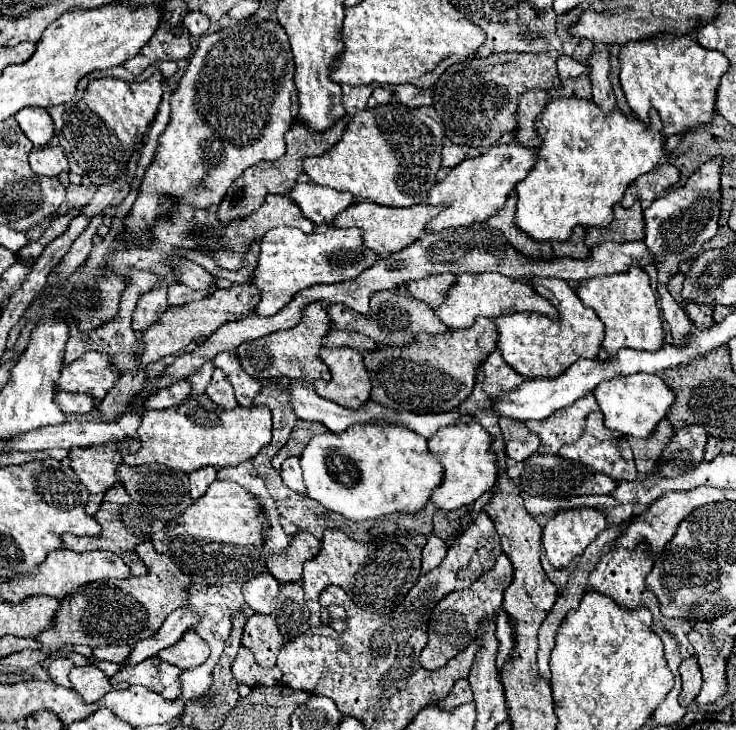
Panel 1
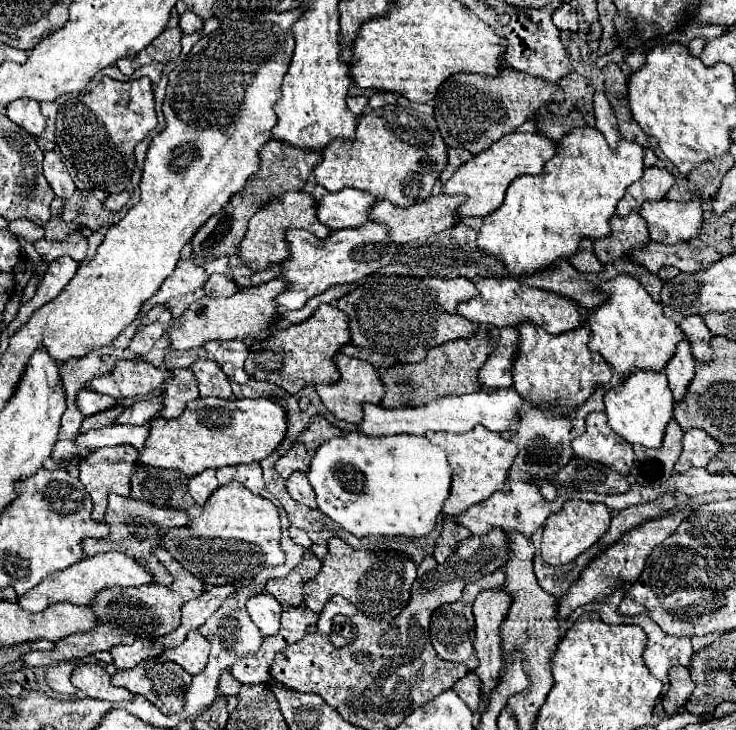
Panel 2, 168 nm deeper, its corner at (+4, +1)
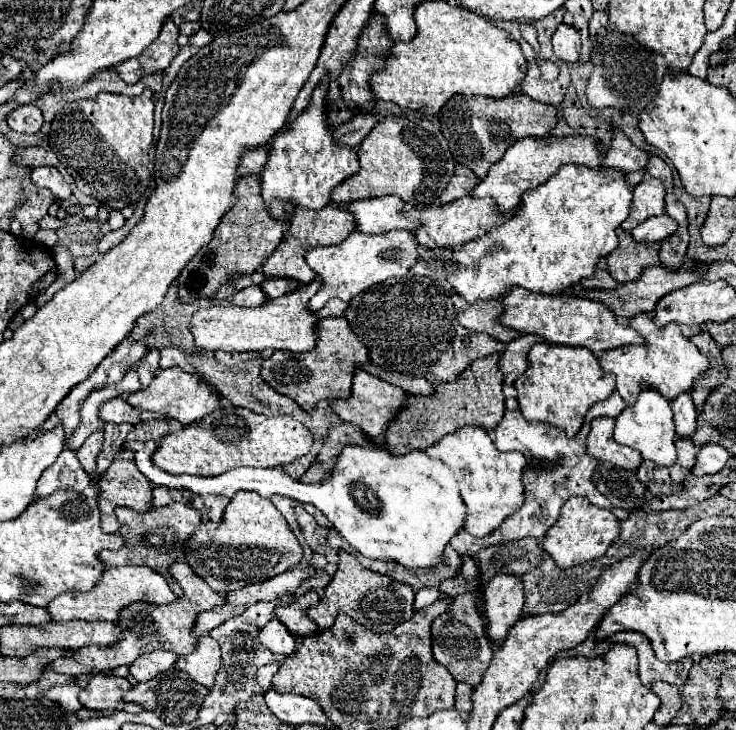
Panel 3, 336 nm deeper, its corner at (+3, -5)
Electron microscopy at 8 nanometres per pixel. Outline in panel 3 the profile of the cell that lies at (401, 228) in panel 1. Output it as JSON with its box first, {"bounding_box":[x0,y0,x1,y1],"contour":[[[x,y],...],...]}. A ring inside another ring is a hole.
{"bounding_box":[405,195,507,249],"contour":[[[471,195],[455,199],[453,203],[447,203],[447,205],[429,206],[425,209],[407,208],[405,215],[415,217],[423,223],[415,231],[415,237],[421,247],[429,247],[429,249],[433,249],[433,247],[459,247],[475,237],[485,235],[489,229],[501,225],[507,219],[501,211],[497,211],[497,203],[493,203],[491,197],[477,199]]]}

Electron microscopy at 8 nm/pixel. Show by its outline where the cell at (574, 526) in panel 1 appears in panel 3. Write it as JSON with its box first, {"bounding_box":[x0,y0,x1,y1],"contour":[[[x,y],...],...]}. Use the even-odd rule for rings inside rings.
{"bounding_box":[543,497,621,567],"contour":[[[571,497],[563,505],[557,523],[547,531],[543,539],[543,549],[549,557],[555,559],[559,567],[573,567],[585,561],[599,559],[607,551],[607,547],[619,537],[619,533],[621,533],[619,519],[611,511],[595,507],[585,497]]]}

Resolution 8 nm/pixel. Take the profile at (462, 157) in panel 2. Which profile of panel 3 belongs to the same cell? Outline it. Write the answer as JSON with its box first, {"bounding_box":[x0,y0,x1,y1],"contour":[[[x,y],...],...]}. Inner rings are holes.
{"bounding_box":[441,163,477,203],"contour":[[[457,163],[455,167],[455,175],[451,177],[449,185],[445,187],[445,191],[441,193],[441,203],[451,203],[459,197],[465,197],[465,195],[471,195],[473,191],[473,185],[477,185],[477,177],[473,171],[469,171],[469,167],[461,167]]]}

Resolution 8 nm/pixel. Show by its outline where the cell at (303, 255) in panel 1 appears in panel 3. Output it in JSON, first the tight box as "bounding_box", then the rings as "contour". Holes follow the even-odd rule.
{"bounding_box":[307,231,419,311],"contour":[[[353,231],[343,243],[331,247],[315,247],[307,251],[307,263],[323,279],[323,287],[309,301],[311,311],[319,311],[331,297],[351,301],[361,291],[389,277],[403,277],[419,261],[419,243],[413,231],[389,231],[383,235],[365,235]]]}

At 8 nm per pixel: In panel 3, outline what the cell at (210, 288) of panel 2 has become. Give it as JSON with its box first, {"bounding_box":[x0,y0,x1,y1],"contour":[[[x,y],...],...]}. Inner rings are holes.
{"bounding_box":[233,285,267,307],"contour":[[[251,285],[247,289],[241,289],[233,297],[233,305],[237,307],[261,307],[267,299],[267,295],[261,291],[259,285]]]}

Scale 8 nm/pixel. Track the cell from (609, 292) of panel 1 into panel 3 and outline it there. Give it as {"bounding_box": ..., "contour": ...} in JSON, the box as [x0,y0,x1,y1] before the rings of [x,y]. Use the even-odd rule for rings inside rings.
{"bounding_box":[599,313,709,405],"contour":[[[641,313],[629,319],[629,325],[635,331],[639,331],[647,339],[649,345],[645,347],[627,345],[627,347],[611,349],[611,351],[605,351],[599,359],[601,369],[617,377],[617,391],[627,401],[627,405],[633,405],[637,401],[637,395],[645,387],[659,389],[659,393],[665,399],[673,401],[681,393],[691,393],[695,381],[701,379],[709,371],[709,359],[701,355],[699,349],[687,337],[683,337],[677,323],[673,323],[673,327],[657,327],[651,315]]]}

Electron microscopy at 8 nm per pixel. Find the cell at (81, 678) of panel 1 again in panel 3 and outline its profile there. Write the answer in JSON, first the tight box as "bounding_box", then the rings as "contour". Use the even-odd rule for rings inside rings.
{"bounding_box":[79,675,143,713],"contour":[[[93,675],[85,689],[79,693],[79,701],[83,707],[93,711],[109,711],[109,709],[125,709],[129,713],[143,711],[141,705],[133,705],[123,701],[123,695],[131,689],[131,683],[123,677],[115,675]]]}

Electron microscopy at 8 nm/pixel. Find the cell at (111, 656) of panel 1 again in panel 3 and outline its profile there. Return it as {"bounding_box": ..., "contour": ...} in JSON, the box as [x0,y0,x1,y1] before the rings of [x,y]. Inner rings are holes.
{"bounding_box":[129,651,177,681],"contour":[[[155,651],[137,659],[129,667],[129,671],[137,681],[149,681],[149,679],[155,679],[159,673],[171,669],[175,661],[177,661],[177,655],[167,653],[167,651]]]}

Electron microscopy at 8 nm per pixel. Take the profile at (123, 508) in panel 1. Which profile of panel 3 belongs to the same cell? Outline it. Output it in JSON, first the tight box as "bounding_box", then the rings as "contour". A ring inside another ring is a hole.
{"bounding_box":[99,503,201,597],"contour":[[[173,503],[167,507],[159,507],[147,513],[139,513],[127,507],[115,509],[117,519],[121,523],[121,537],[125,539],[125,545],[119,551],[101,551],[99,559],[105,563],[105,567],[121,567],[121,565],[147,565],[161,573],[173,593],[179,597],[183,591],[179,583],[171,577],[169,567],[177,561],[185,561],[185,543],[189,537],[193,537],[195,529],[201,525],[201,513],[185,503]]]}

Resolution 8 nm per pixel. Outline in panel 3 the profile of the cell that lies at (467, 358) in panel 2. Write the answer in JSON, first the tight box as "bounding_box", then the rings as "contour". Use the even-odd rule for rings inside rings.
{"bounding_box":[385,353,505,455],"contour":[[[499,353],[485,359],[477,359],[457,381],[441,383],[431,397],[409,395],[405,411],[385,431],[385,447],[393,455],[405,455],[409,451],[425,451],[445,435],[461,427],[495,427],[505,415],[505,397],[501,391],[503,375],[499,371]]]}

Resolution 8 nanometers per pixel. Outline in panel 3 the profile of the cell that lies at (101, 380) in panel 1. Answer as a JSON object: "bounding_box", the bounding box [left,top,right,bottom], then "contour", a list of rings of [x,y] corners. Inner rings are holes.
{"bounding_box":[127,367,221,425],"contour":[[[169,367],[165,371],[159,371],[147,389],[127,395],[127,401],[137,411],[153,411],[153,413],[159,413],[161,417],[173,419],[181,425],[201,423],[205,415],[209,415],[221,407],[221,397],[213,391],[213,387],[209,383],[205,383],[203,379],[183,371],[179,367]]]}

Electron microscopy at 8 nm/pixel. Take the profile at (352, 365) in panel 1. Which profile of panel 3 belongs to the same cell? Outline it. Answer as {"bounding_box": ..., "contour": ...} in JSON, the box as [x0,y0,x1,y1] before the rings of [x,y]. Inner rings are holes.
{"bounding_box":[331,369,407,437],"contour":[[[359,369],[355,373],[355,377],[353,377],[353,393],[351,393],[351,397],[331,401],[331,407],[341,417],[341,421],[355,423],[369,437],[379,437],[379,435],[385,433],[389,423],[405,409],[405,403],[407,403],[407,393],[403,389],[399,389],[399,387],[387,383],[387,381],[381,381],[381,379],[373,377],[373,375],[369,375],[367,371]]]}

